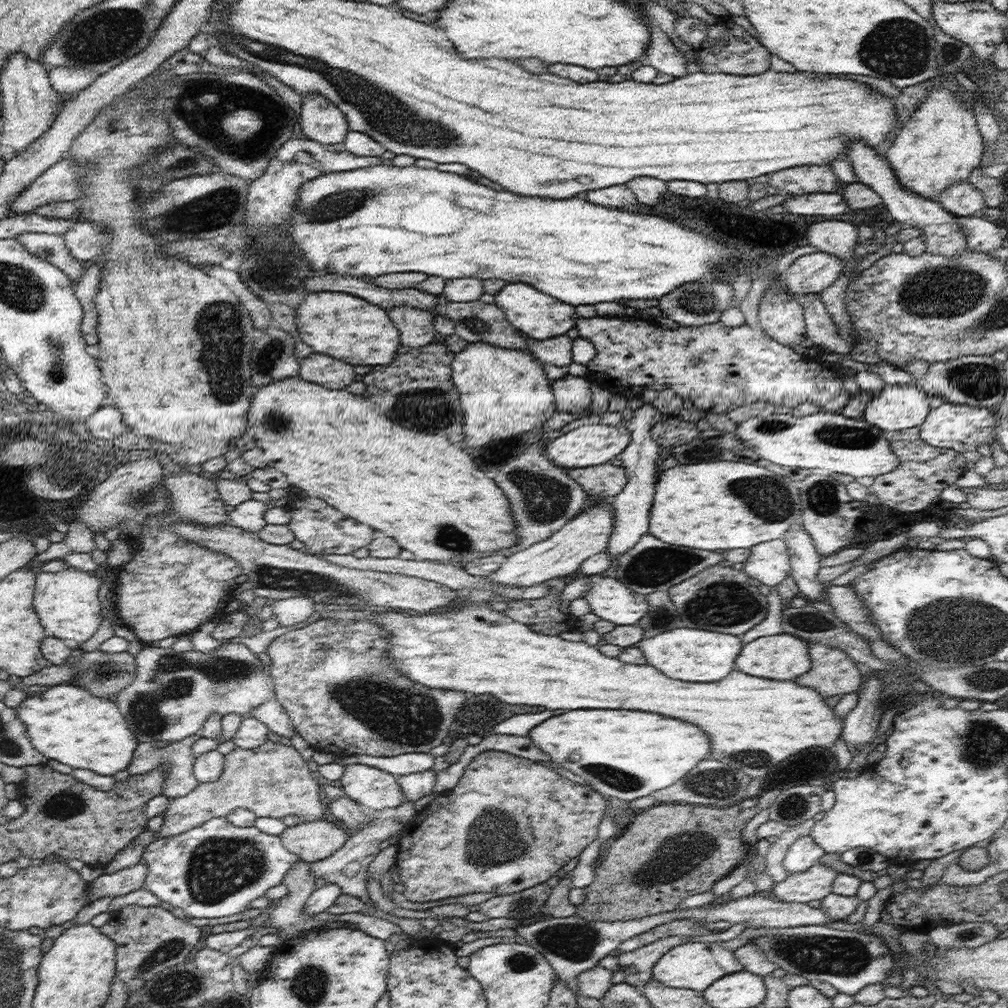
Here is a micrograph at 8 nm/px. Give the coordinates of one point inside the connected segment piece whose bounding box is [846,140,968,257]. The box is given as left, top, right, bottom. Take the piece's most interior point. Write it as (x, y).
(943, 235)

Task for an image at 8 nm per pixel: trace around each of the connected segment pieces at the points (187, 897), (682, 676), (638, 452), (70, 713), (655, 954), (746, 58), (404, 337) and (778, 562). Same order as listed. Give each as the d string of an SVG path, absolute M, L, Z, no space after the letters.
M227 817L211 818L202 826L173 837L154 839L146 846L143 861L148 866L148 876L143 888L156 895L158 900L180 908L191 918L230 916L248 910L251 902L264 897L270 888L282 884L284 876L298 859L284 848L279 836L266 834L256 826L236 826Z
M674 628L652 638L643 638L638 647L644 653L647 664L658 668L668 678L686 682L718 682L734 668L734 660L738 658L743 646L740 636L735 634L732 636L697 628Z
M643 403L633 412L627 430L631 434L631 441L627 448L619 455L622 467L627 474L626 486L615 496L609 499L614 515L612 535L606 552L615 555L618 559L621 554L627 553L644 534L648 532L648 514L654 498L654 488L658 480L657 461L659 460L660 447L651 436L651 430L657 422L661 421L662 414L652 404Z
M72 682L51 686L40 696L26 697L16 709L34 748L47 759L64 762L74 769L86 768L112 776L127 769L138 746L113 701L96 698Z
M670 936L652 944L642 946L633 952L618 956L621 970L625 972L625 981L632 986L643 989L653 978L654 963L670 949L688 943L693 936Z
M719 17L717 23L708 25L704 43L697 49L698 60L696 63L704 72L710 74L738 74L738 76L752 76L762 74L770 68L770 52L752 37L742 26L734 23L729 17Z
M400 306L388 314L392 324L399 330L399 339L404 346L420 348L439 337L433 325L435 315L430 310Z
M784 539L769 540L758 544L758 546L752 546L749 548L751 553L748 558L743 562L743 571L750 577L756 578L761 584L766 586L776 586L781 583L784 578L791 574L791 564Z

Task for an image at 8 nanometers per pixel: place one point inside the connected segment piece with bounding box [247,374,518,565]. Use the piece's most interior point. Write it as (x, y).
(338, 446)

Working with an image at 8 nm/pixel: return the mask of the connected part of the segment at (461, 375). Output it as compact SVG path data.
M487 342L468 343L455 355L451 364L451 377L460 394L464 412L464 434L470 446L484 446L490 440L508 439L512 434L530 432L546 424L557 412L552 382L548 380L543 364L523 350L504 348Z

